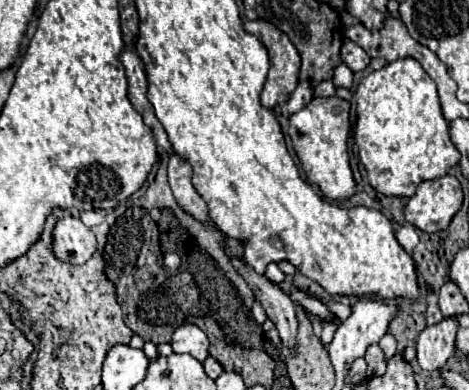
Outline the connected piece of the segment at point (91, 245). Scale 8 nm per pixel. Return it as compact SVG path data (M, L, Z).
M66 215L54 227L52 251L64 263L86 263L96 249L94 233L76 217Z

